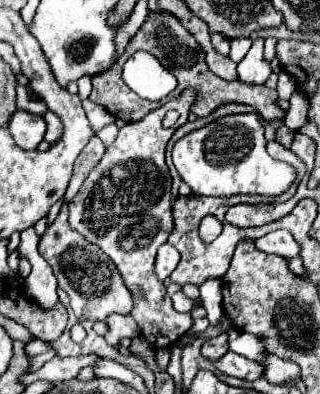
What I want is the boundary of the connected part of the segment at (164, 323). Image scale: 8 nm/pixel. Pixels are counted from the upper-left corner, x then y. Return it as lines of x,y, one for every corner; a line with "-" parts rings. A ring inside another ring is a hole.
185,89
177,99
163,103
145,119
127,123
119,129
117,139
107,147
103,159
87,175
79,193
69,201
69,225
87,241
99,245
113,259
135,299
131,317
141,327
145,339
157,349
177,343
193,323
189,313
177,313
173,309
167,289
157,279
153,267
159,245
167,241
173,229
169,193
171,175
165,165
165,147
176,129
163,129
161,119
169,109
177,109
177,128
181,127
191,113
193,97
197,99
195,89
-
159,337
167,337
169,341
157,341

